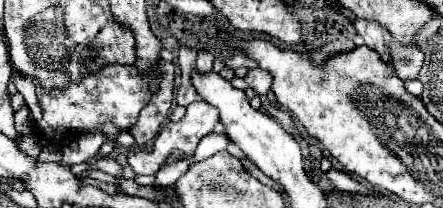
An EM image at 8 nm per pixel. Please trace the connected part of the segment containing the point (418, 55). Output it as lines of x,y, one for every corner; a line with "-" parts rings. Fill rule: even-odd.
389,42
389,56
391,56
391,66
395,68
397,76
401,80
413,80
417,78
417,72
421,70
423,64
423,50
399,42

